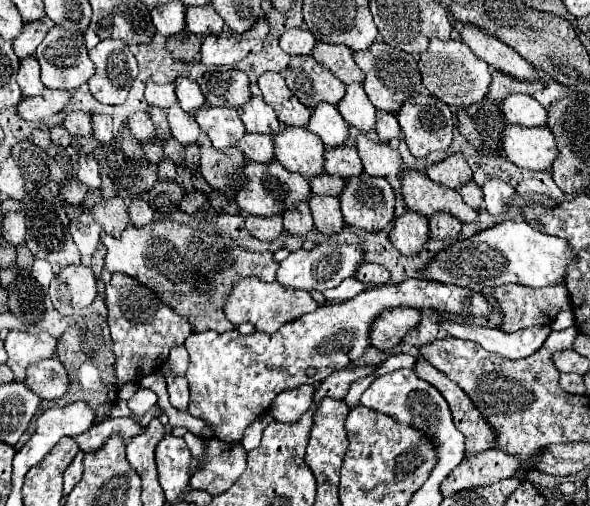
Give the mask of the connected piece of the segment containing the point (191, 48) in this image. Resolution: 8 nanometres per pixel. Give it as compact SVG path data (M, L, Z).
M184 33L184 35L178 35L174 39L168 39L166 41L166 49L168 49L168 53L174 59L184 61L184 63L194 63L198 59L200 43L202 43L202 37L200 35Z

